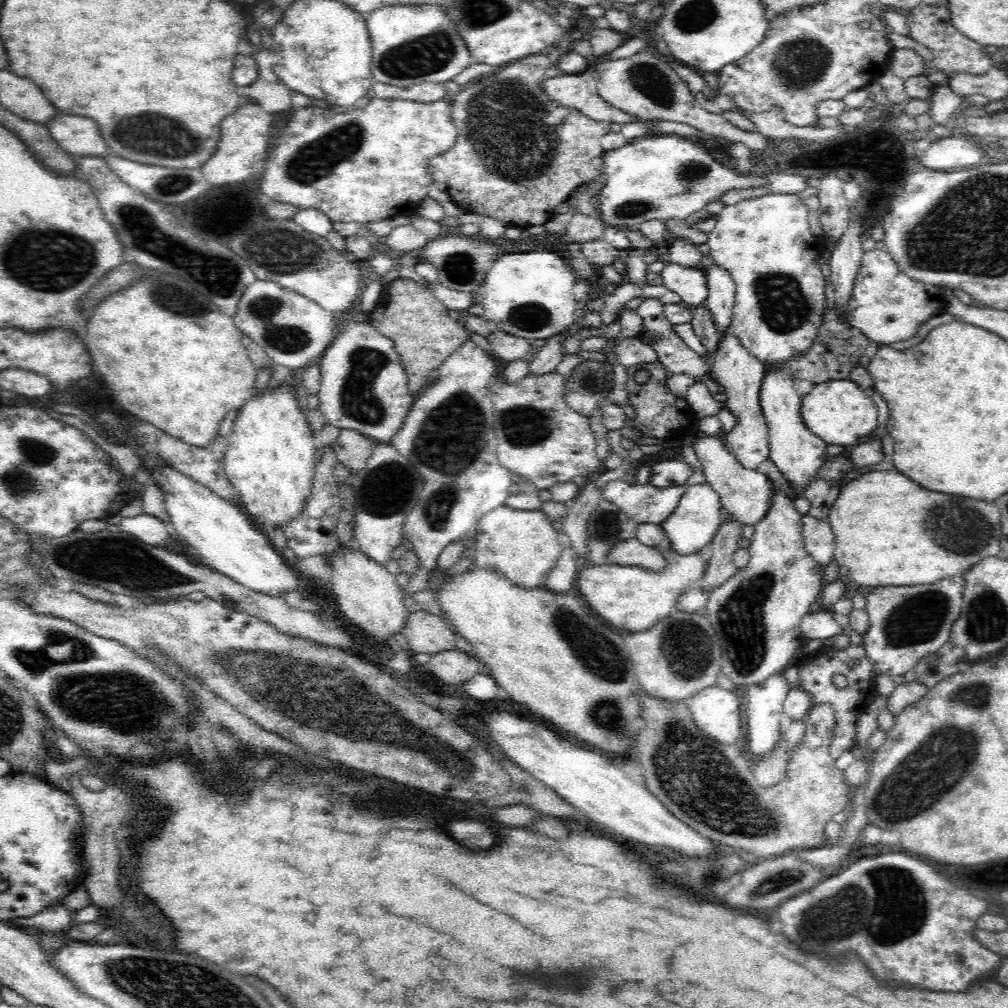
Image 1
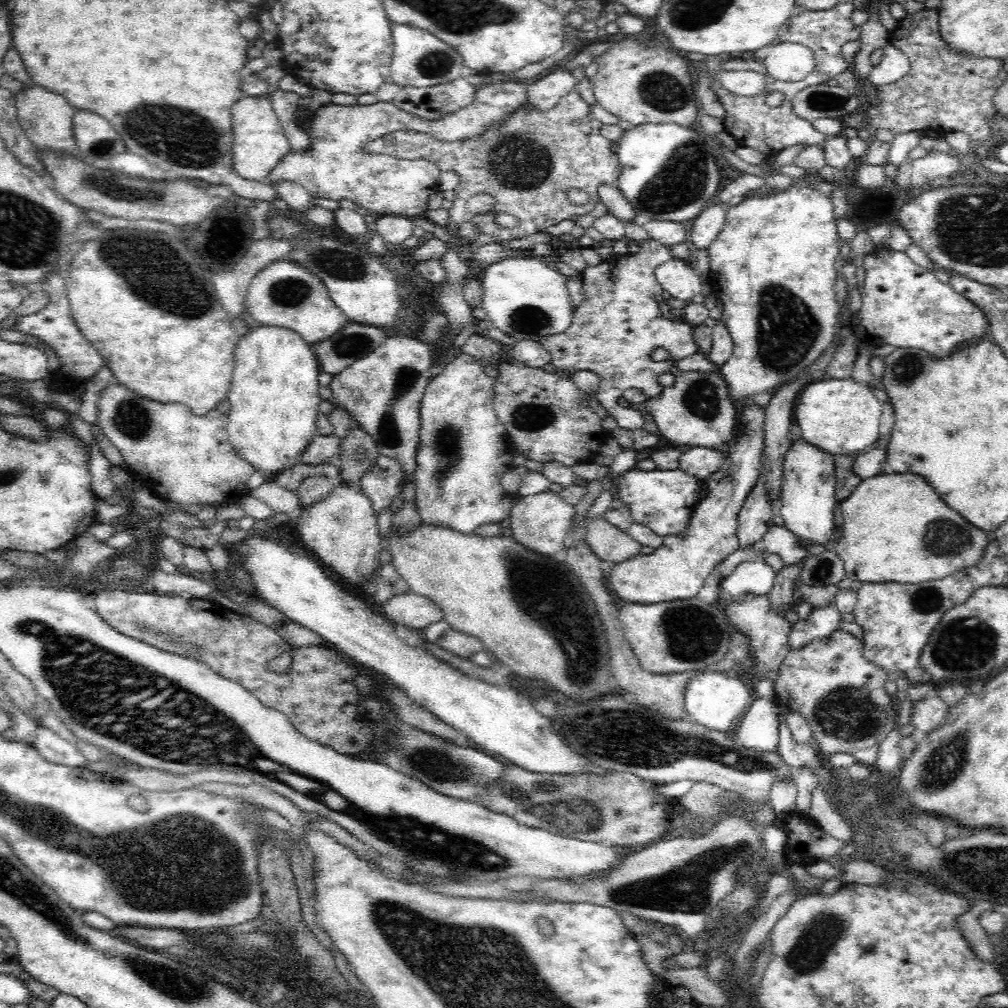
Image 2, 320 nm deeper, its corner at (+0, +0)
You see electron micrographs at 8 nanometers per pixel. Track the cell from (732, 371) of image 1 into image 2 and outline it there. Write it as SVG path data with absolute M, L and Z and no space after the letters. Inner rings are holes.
M750 403L749 408L743 412L742 420L738 422L737 433L732 443L731 451L728 456L732 461L728 474L716 482L709 492L696 505L696 510L690 516L689 528L684 532L684 538L678 535L664 537L664 544L655 548L652 554L640 554L629 560L616 564L610 573L608 579L609 590L612 594L616 594L618 598L626 600L626 602L644 602L644 604L652 604L652 602L668 602L668 600L676 600L676 598L686 598L692 600L702 590L706 584L708 574L718 567L730 554L740 550L740 542L737 538L737 530L739 526L739 512L750 491L755 487L759 479L760 468L762 468L763 450L765 447L765 406Z

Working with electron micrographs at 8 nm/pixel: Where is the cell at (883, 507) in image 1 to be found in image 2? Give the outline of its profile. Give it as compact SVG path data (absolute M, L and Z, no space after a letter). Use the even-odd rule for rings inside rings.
M886 470L874 478L866 478L848 498L838 504L837 517L844 537L835 547L836 555L845 565L845 576L862 583L920 584L927 580L940 580L952 572L978 564L988 546L988 533L968 523L959 512L952 512L946 501L922 476Z

